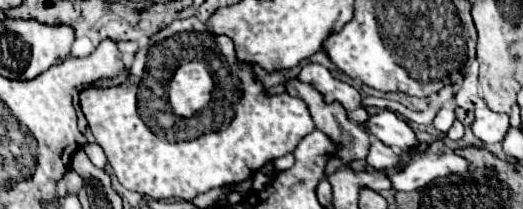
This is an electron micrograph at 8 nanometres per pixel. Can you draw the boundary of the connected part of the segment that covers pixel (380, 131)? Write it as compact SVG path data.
M381 110L379 114L371 114L369 120L361 124L361 128L391 148L411 150L417 144L413 130L389 110Z

